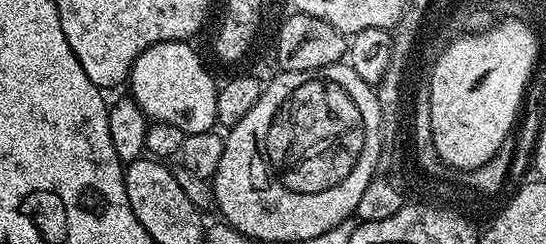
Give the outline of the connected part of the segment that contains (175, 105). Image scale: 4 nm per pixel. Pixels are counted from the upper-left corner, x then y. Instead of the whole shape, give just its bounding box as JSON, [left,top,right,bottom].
[127,41,219,135]

